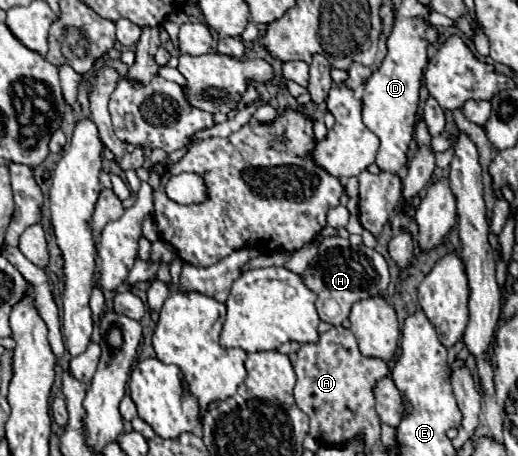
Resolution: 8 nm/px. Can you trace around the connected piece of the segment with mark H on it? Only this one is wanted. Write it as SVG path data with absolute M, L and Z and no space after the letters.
M322 237L318 245L318 257L308 265L308 269L302 273L306 285L318 293L318 315L322 321L328 321L332 325L342 325L350 317L350 309L356 301L370 299L376 295L388 297L388 285L390 285L390 271L386 259L376 251L368 249L364 245L352 247L348 239L340 237Z

